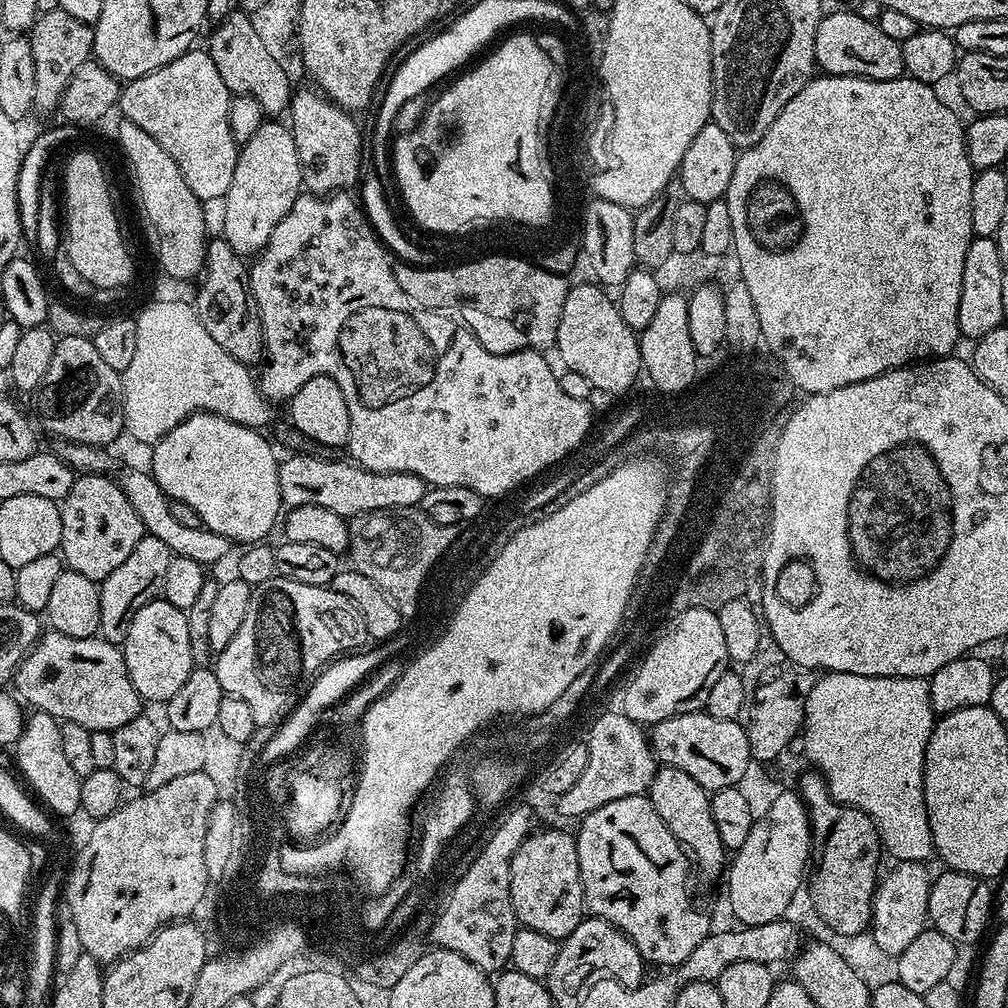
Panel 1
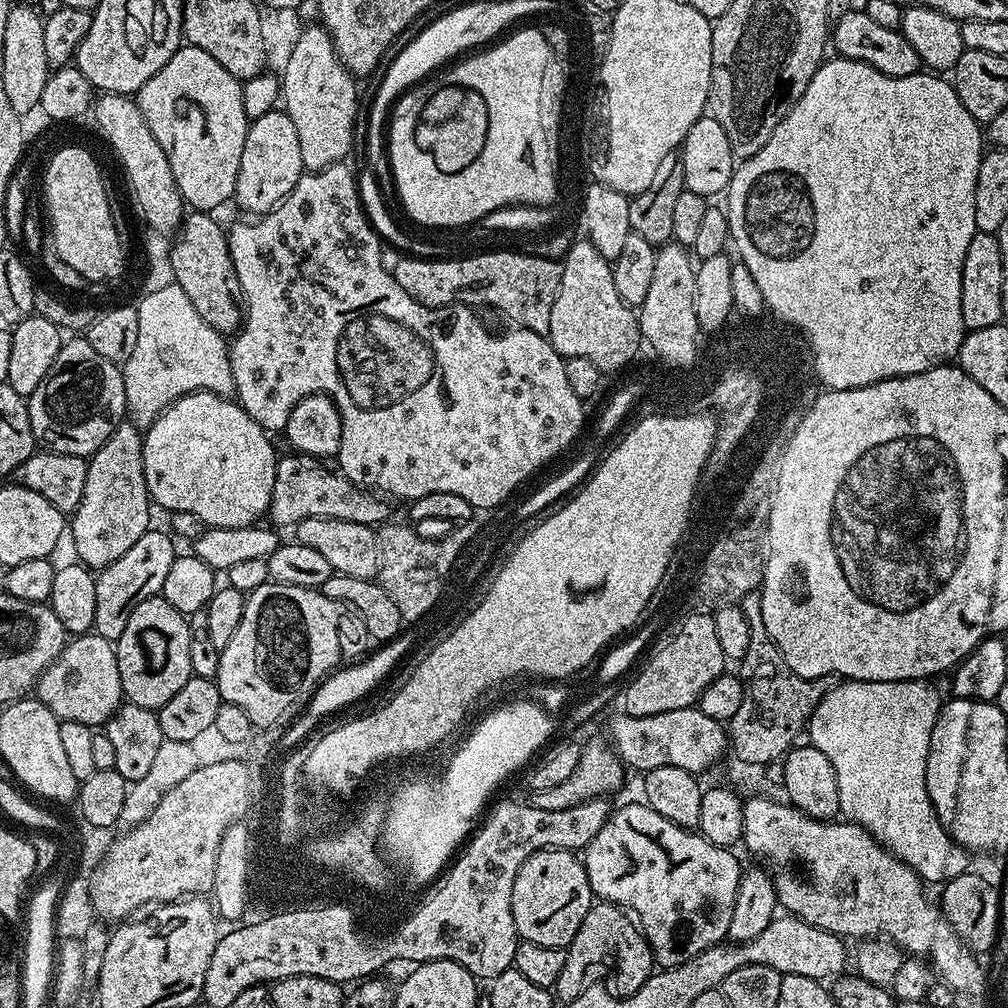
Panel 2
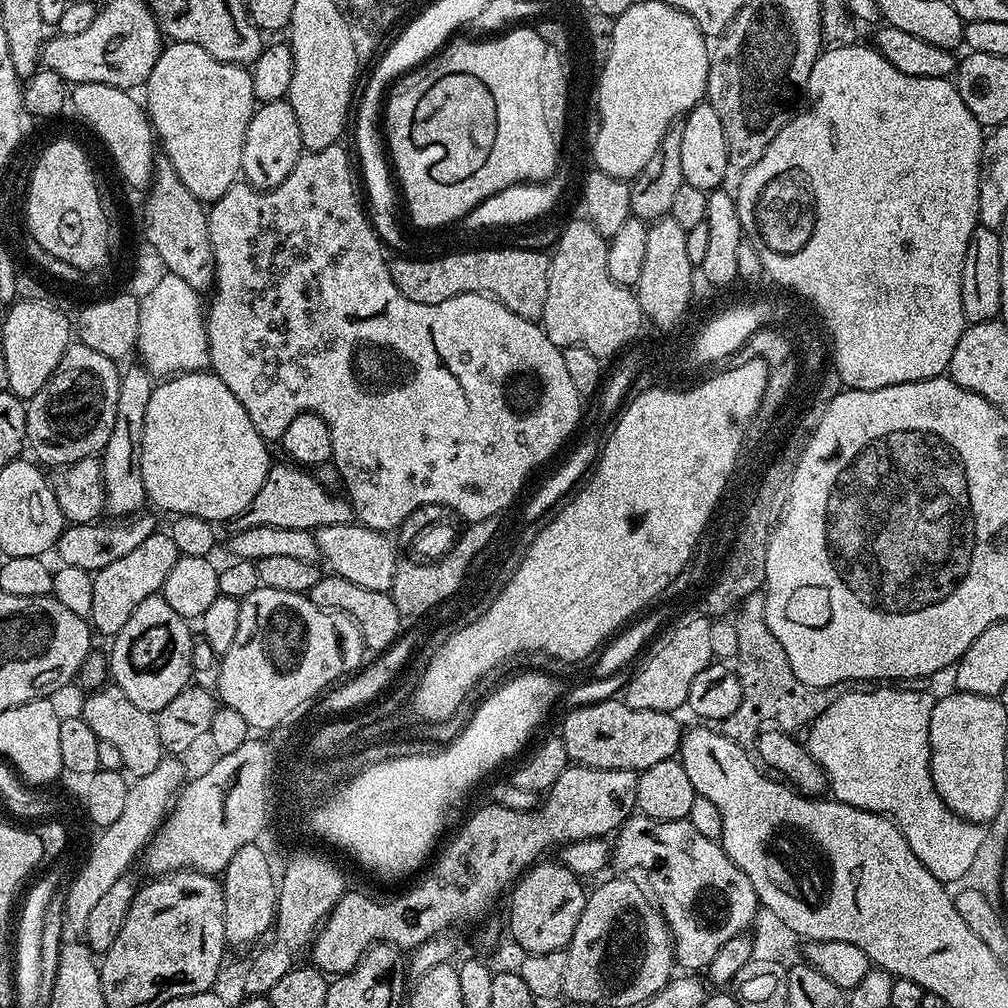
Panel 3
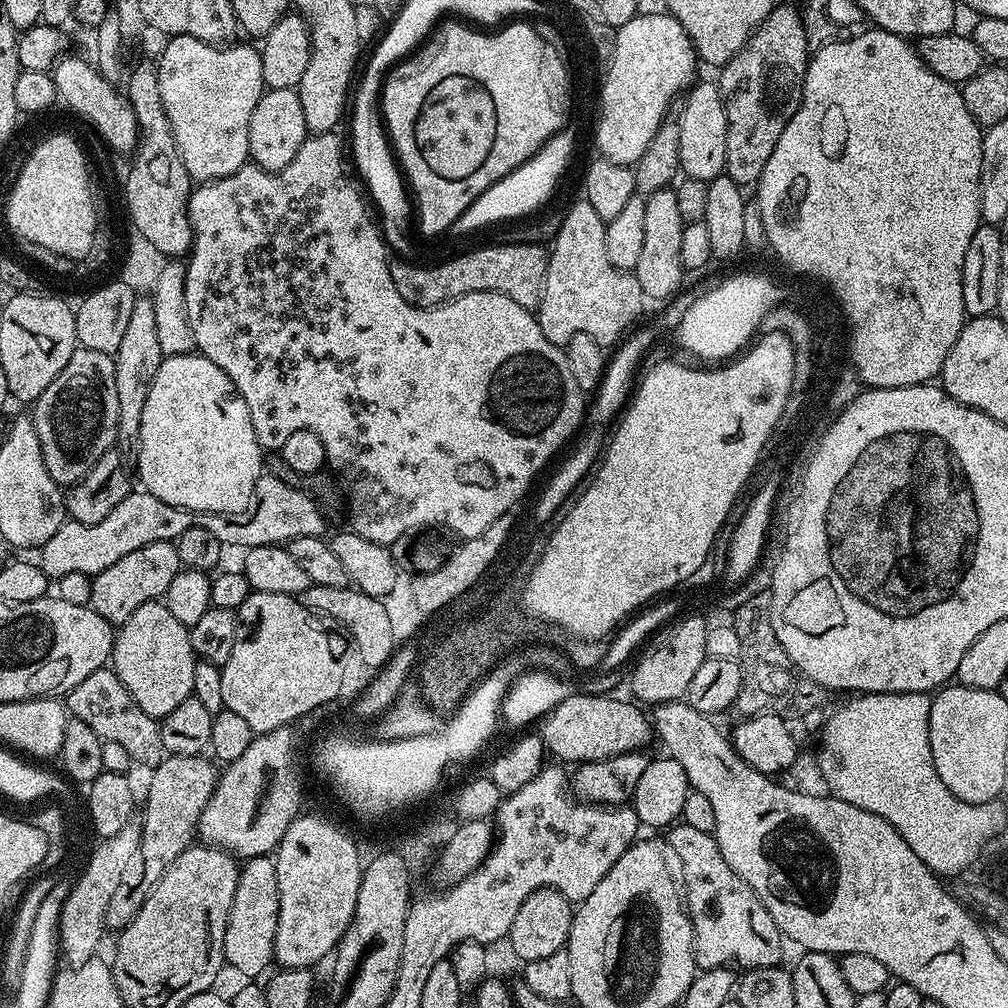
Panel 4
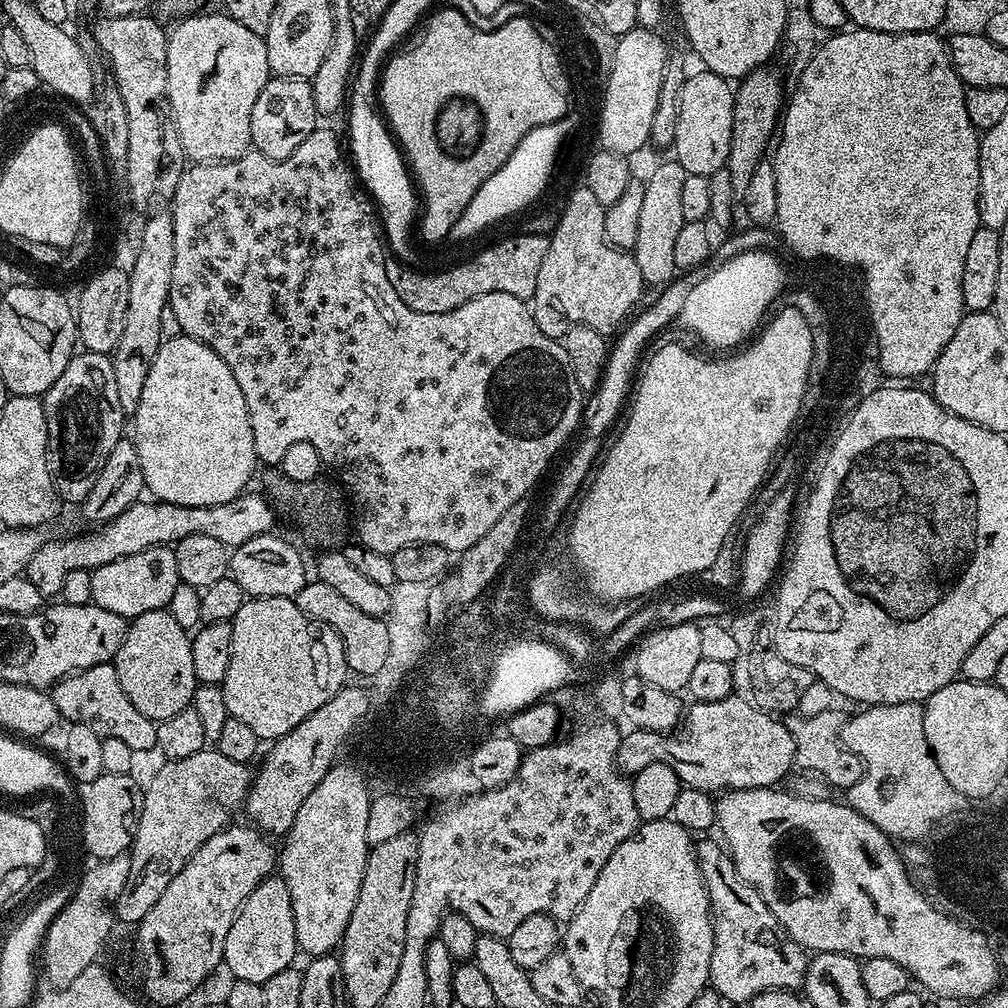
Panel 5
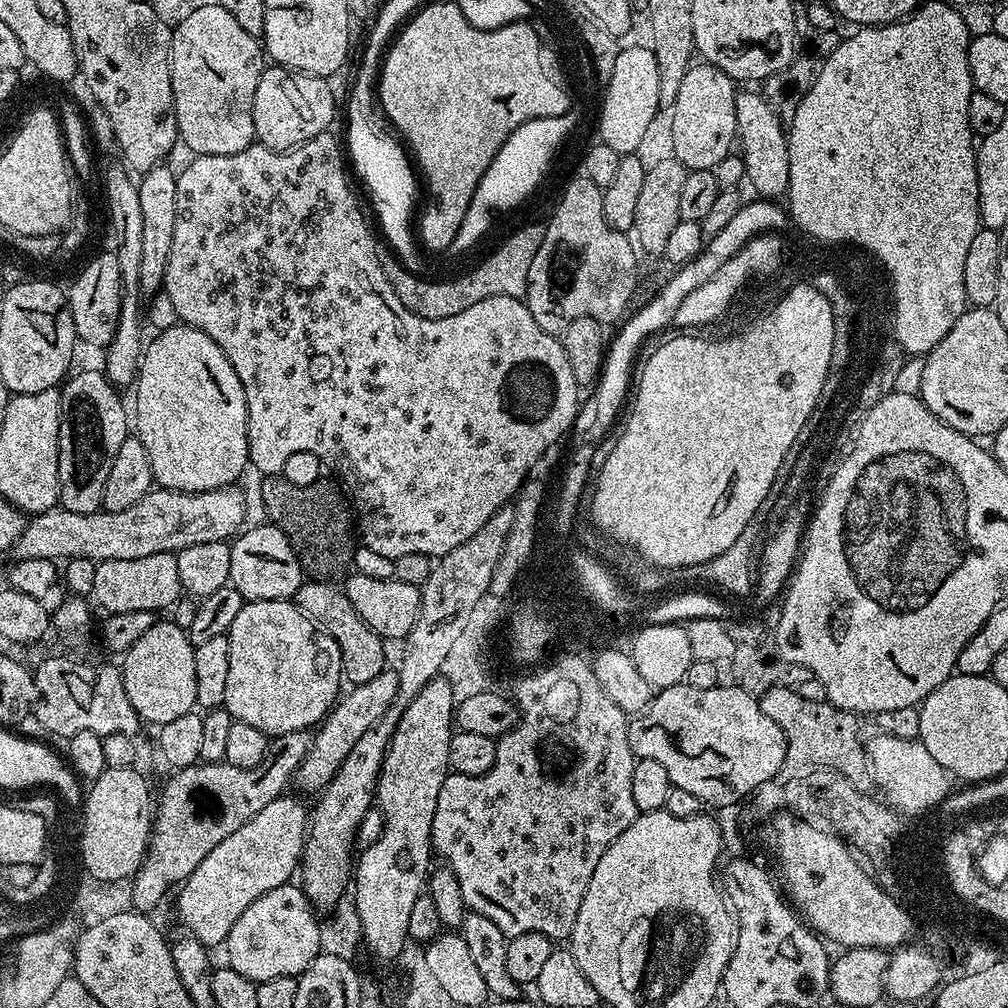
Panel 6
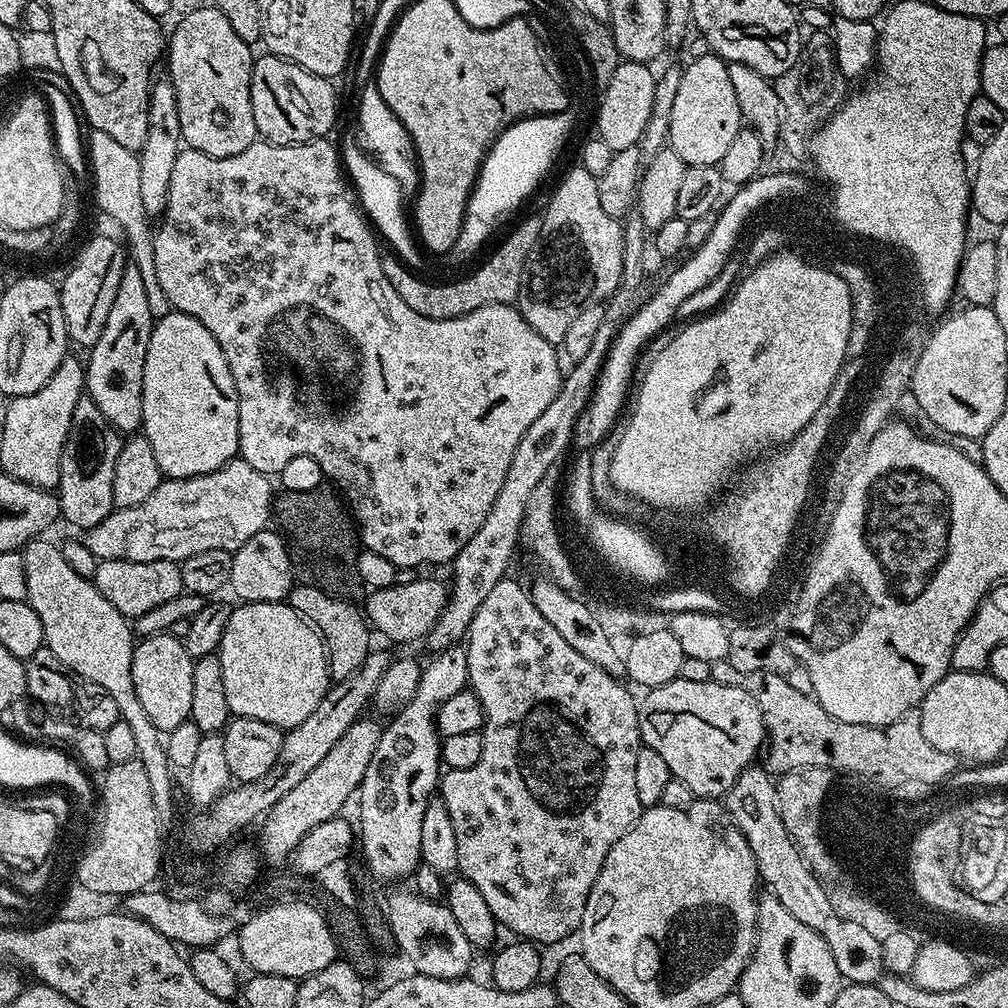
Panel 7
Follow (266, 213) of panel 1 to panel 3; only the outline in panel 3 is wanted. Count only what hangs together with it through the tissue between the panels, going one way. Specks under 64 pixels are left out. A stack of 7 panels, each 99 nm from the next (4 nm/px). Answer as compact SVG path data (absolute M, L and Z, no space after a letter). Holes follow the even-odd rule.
M287 99L260 104L246 126L246 142L242 146L240 175L243 183L259 192L268 192L274 186L286 182L290 170L298 166L298 158L305 151L302 134L298 134L298 117L288 105Z

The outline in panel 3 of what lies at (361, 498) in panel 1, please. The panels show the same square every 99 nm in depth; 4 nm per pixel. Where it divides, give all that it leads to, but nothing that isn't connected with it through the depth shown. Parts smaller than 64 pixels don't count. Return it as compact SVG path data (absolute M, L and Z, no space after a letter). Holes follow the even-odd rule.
M292 462L283 463L273 463L269 467L262 490L254 494L254 502L250 502L244 513L236 517L235 531L250 530L254 526L286 526L290 530L312 532L322 526L353 523L352 505L343 495L323 488L311 471Z

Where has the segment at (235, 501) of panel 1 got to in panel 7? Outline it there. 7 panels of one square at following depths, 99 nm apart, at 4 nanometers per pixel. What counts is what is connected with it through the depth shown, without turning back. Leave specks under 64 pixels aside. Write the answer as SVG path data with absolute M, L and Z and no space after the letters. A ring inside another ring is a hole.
M171 310L153 323L142 374L142 418L142 435L150 442L160 471L169 480L210 474L237 459L240 451L238 390L234 386L224 351L218 342L214 342L214 334L210 334L210 330L206 330L198 318Z

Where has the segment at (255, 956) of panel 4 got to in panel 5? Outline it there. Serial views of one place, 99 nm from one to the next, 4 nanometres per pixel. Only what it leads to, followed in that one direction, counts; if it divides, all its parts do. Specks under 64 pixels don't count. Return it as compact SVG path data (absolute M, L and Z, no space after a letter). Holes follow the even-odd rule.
M279 874L265 875L258 886L246 898L240 913L226 934L223 962L229 966L237 980L264 985L274 974L293 967L298 947L295 938L294 911L291 906L290 890Z

